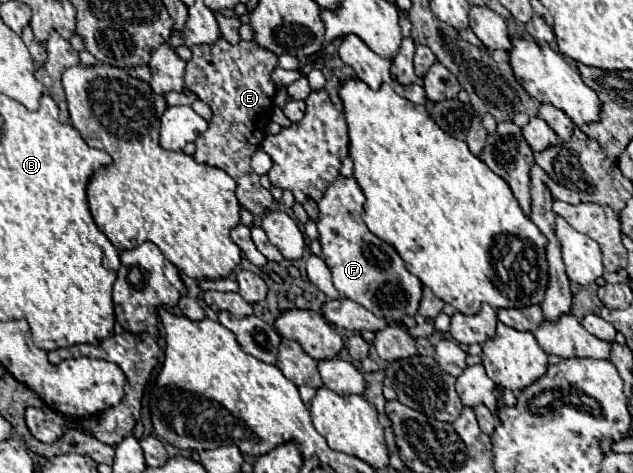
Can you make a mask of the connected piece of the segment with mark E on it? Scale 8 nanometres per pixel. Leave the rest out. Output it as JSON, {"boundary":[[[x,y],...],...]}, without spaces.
{"boundary":[[[219,38],[215,46],[191,46],[193,58],[185,68],[185,88],[191,90],[199,100],[211,108],[209,128],[195,140],[195,162],[225,170],[237,182],[239,206],[249,210],[253,216],[271,212],[277,204],[269,190],[259,184],[259,174],[251,168],[251,156],[261,148],[267,136],[267,124],[271,122],[273,98],[277,92],[271,72],[277,66],[277,56],[259,46],[255,40],[229,44]]]}

